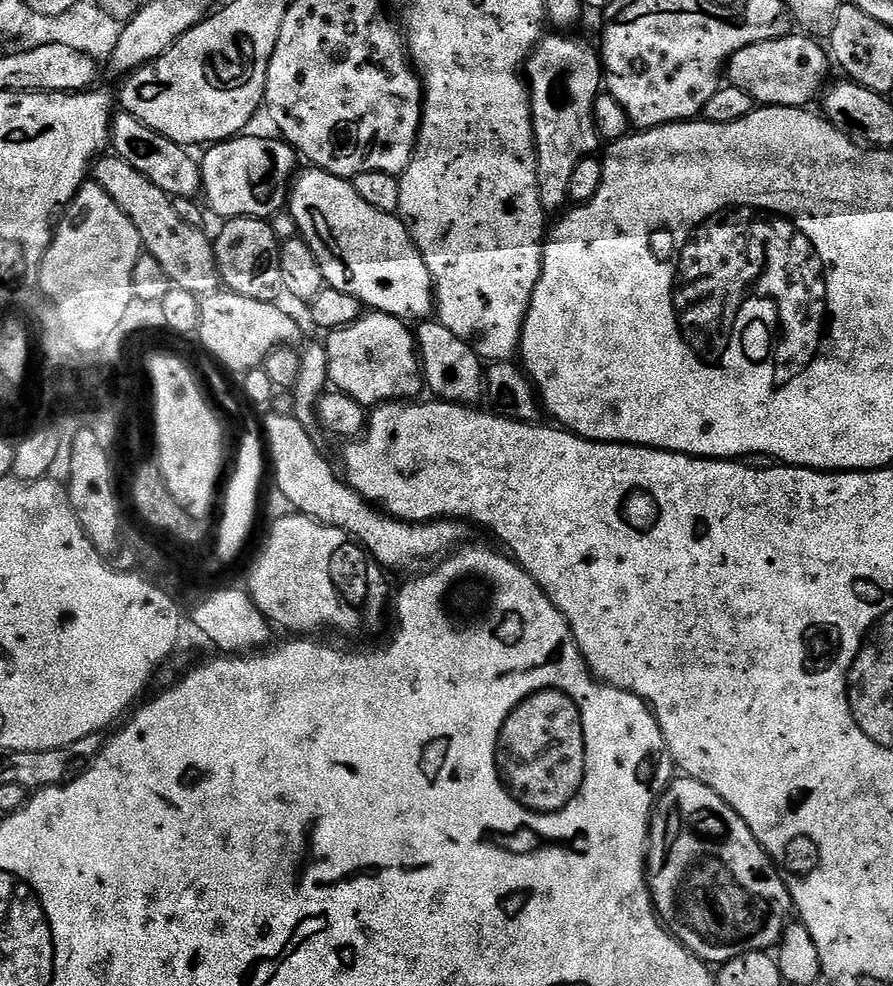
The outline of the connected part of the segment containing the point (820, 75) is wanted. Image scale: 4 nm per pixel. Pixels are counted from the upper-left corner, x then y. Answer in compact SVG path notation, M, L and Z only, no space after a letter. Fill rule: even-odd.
M789 34L770 42L746 46L746 50L738 50L738 54L729 58L727 83L738 86L738 90L746 90L746 94L754 97L760 106L807 109L811 105L808 103L816 95L816 99L821 95L824 79L828 76L830 56L820 48L823 47L811 36L803 34Z

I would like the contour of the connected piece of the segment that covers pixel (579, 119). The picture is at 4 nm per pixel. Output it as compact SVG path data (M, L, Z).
M572 34L545 35L533 48L526 61L526 87L532 102L532 129L536 139L538 166L538 198L545 213L560 214L569 207L570 178L574 166L593 155L602 144L594 126L594 102L602 91L602 57L595 47L584 40L575 40Z

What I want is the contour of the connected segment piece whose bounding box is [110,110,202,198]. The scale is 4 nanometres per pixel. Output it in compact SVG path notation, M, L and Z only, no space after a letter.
M120 110L115 113L110 148L115 155L130 162L130 166L134 166L138 174L150 178L150 182L154 182L154 186L158 186L158 190L162 190L166 195L182 198L196 198L201 195L200 166L197 157L192 157L188 153L191 151L185 145L176 144L170 138L150 130L150 126L135 120L126 111Z

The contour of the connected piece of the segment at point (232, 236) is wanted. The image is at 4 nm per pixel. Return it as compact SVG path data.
M239 216L223 221L219 226L220 233L214 236L212 249L221 285L229 292L242 294L242 298L254 298L258 302L279 301L279 296L285 295L280 261L282 241L274 234L271 223L249 216Z

